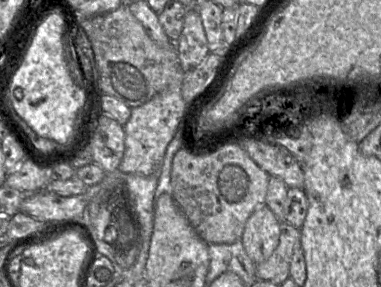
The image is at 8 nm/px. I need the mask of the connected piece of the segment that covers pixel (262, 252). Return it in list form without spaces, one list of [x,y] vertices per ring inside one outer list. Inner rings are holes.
[[[263,204],[246,221],[242,244],[255,264],[267,260],[279,244],[281,221]]]

